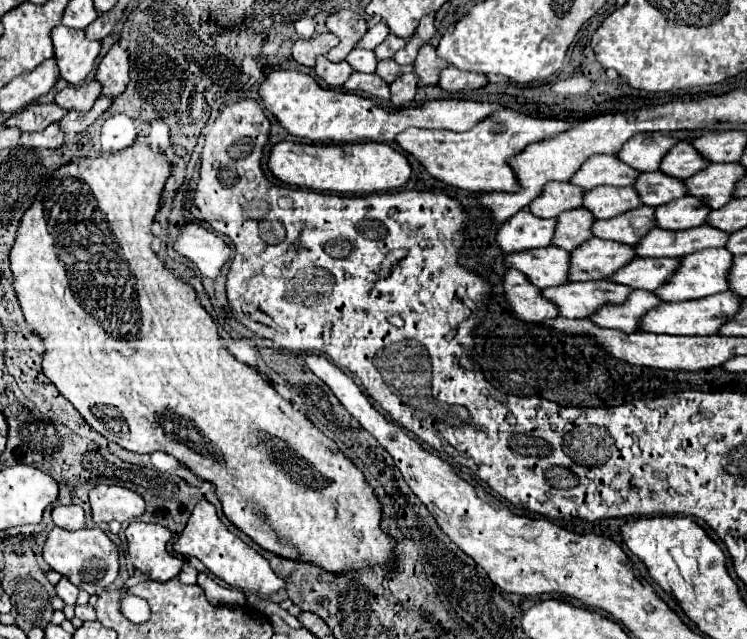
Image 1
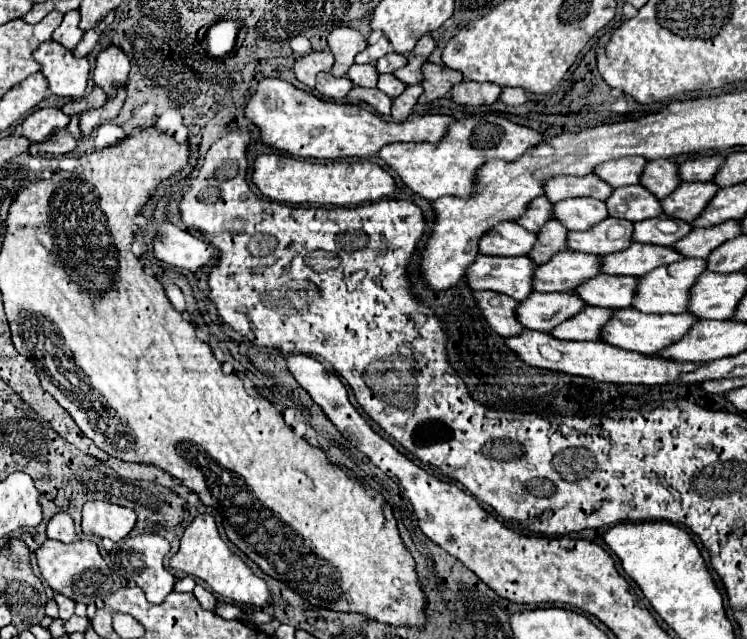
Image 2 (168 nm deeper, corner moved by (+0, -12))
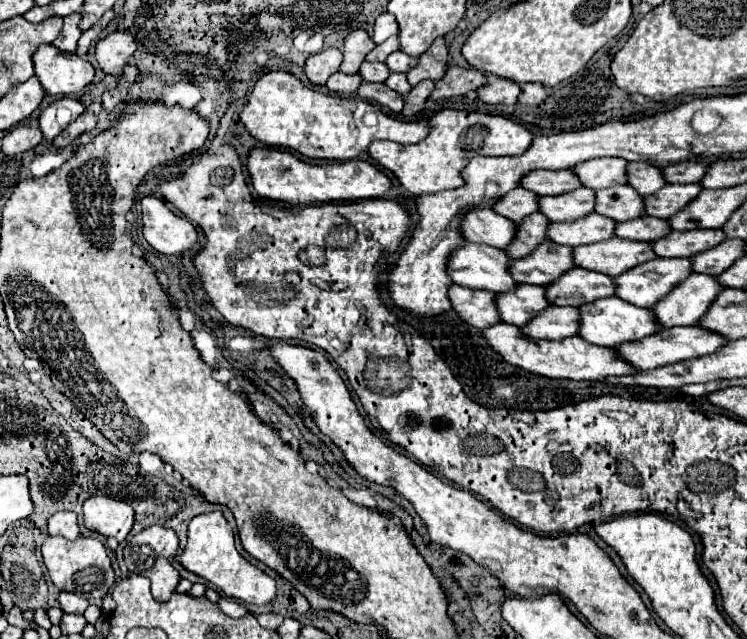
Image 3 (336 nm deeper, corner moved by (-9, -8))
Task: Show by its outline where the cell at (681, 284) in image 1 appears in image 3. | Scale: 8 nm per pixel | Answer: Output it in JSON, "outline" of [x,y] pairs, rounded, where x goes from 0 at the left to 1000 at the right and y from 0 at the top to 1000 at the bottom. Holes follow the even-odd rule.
{"outline":[[[878,404],[873,413],[857,413],[827,432],[825,463],[843,476],[873,482],[924,429],[926,410],[921,404]]]}

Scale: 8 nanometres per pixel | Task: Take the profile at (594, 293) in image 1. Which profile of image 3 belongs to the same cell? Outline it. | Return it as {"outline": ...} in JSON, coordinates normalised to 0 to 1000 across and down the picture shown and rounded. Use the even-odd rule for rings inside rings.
{"outline":[[[696,444],[696,451],[691,451],[691,457],[667,460],[664,479],[669,482],[672,504],[701,513],[712,501],[712,495],[720,495],[739,476],[731,466],[731,451]]]}

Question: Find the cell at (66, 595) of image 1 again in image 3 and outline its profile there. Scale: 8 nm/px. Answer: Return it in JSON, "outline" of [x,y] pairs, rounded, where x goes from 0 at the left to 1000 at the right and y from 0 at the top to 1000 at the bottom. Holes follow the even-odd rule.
{"outline":[[[80,926],[80,951],[86,958],[96,958],[96,961],[112,961],[118,948],[118,939],[107,936],[107,933],[96,933],[91,926]]]}

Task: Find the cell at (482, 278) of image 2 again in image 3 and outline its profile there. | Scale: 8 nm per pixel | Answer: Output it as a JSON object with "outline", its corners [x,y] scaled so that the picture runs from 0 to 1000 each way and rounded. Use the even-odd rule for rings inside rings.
{"outline":[[[627,379],[621,388],[616,388],[616,394],[605,394],[600,426],[605,426],[608,444],[621,451],[688,457],[693,441],[683,426],[685,410],[688,404],[677,391]]]}

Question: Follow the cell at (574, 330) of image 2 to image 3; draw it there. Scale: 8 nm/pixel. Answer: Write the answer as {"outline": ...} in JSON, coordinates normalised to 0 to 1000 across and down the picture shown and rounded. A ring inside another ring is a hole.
{"outline":[[[736,479],[699,513],[712,529],[752,532],[771,526],[776,516],[776,485],[768,479]]]}

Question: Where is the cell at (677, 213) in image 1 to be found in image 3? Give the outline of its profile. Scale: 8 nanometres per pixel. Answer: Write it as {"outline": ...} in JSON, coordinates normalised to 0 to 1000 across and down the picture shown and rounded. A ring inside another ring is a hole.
{"outline":[[[859,338],[835,351],[825,351],[825,369],[838,376],[854,376],[854,379],[884,376],[892,372],[897,363],[900,363],[897,347],[876,338]]]}

